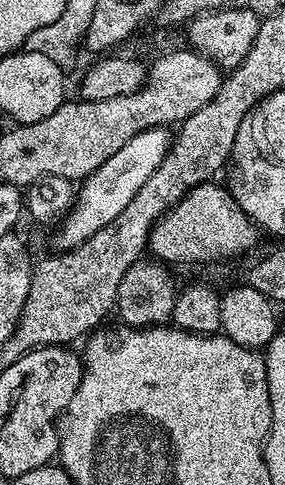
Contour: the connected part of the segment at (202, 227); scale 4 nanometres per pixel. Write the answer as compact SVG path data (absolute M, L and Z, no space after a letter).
M213 180L204 182L201 186L195 186L193 190L189 190L184 195L182 201L177 202L152 227L152 232L148 235L147 249L153 250L156 253L153 255L159 261L165 264L173 264L172 262L224 262L227 258L236 258L239 254L244 254L247 250L255 248L258 226L238 206L232 198L230 190L223 185L220 187L218 183L219 181Z

